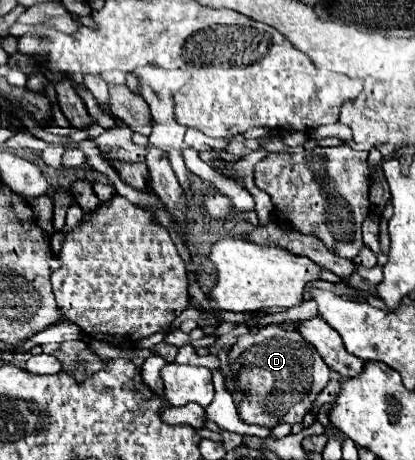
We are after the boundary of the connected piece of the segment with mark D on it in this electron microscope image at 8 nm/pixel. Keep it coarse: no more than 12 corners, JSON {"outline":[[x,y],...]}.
{"outline":[[261,327],[229,351],[239,417],[301,423],[331,369],[297,331]]}

